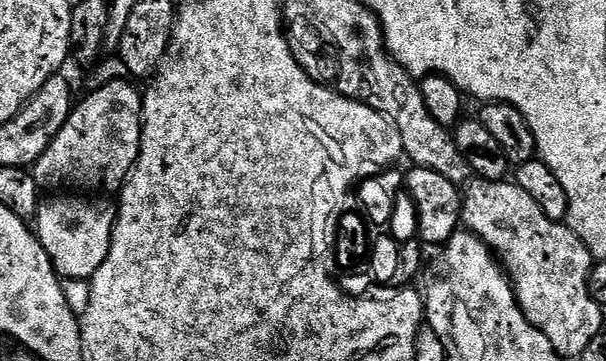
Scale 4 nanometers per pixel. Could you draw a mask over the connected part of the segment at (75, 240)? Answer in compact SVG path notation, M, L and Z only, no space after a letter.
M98 196L46 197L38 204L36 219L38 243L46 249L55 270L63 279L93 278L110 251L114 221L118 218L115 203Z

